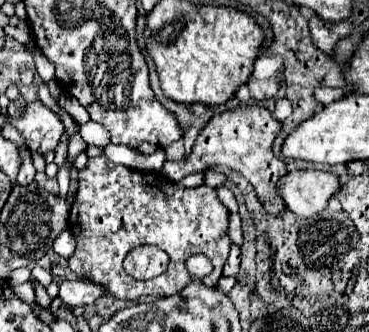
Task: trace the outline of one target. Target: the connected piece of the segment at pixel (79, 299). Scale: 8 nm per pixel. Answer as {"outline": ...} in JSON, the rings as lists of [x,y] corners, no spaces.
{"outline":[[[77,279],[77,281],[63,281],[59,297],[65,305],[81,307],[81,305],[93,305],[97,299],[105,295],[105,287],[93,283],[91,279]]]}

